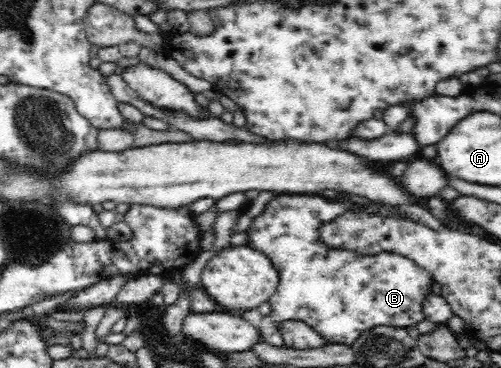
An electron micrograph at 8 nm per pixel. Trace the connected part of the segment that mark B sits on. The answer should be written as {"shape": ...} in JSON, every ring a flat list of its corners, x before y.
{"shape":[[290,193,276,194,268,202,265,209,254,218,250,228,247,230,249,238,248,245,266,256,277,268,280,282,276,292,269,300,271,311,258,324,259,338,266,344,283,348,284,341,279,324,285,320,299,320,311,326,328,343,351,345,364,331,369,331,375,326,395,326,396,328,408,328,416,326,418,322,425,319,422,312,422,303,431,291,434,282,431,274,418,266,413,260,404,258,396,252,379,252,376,256,359,255,352,250,341,248,330,248,319,241,318,230,322,224,332,222,347,211,350,207,362,209,368,213,390,216,391,218,404,219,401,214,393,212,391,208,371,204,351,204,348,201,327,200,319,194,294,195]]}

